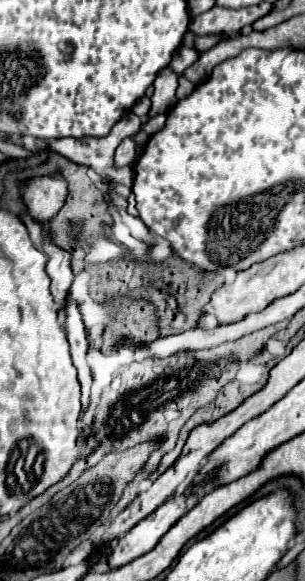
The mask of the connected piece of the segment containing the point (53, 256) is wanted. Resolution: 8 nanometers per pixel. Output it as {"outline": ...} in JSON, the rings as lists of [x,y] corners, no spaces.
{"outline":[[[46,230],[42,232],[42,250],[50,256],[50,260],[46,264],[46,272],[52,280],[52,296],[56,300],[56,304],[60,306],[58,312],[64,312],[66,298],[70,294],[70,286],[74,280],[74,274],[70,270],[70,254],[66,250],[50,244]]]}

